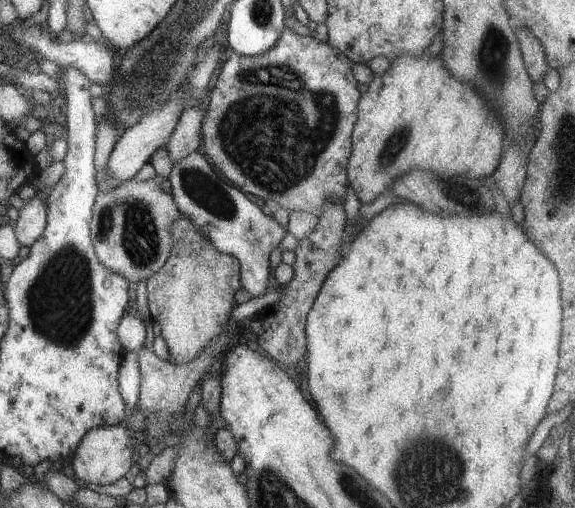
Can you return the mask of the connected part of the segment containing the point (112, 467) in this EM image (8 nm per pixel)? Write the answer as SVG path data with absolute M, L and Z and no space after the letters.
M124 423L89 429L89 432L81 437L72 458L69 460L75 477L87 483L87 486L115 483L117 479L121 479L130 471L135 461L134 441L138 441L139 438L139 436L132 434L127 427L124 427Z

